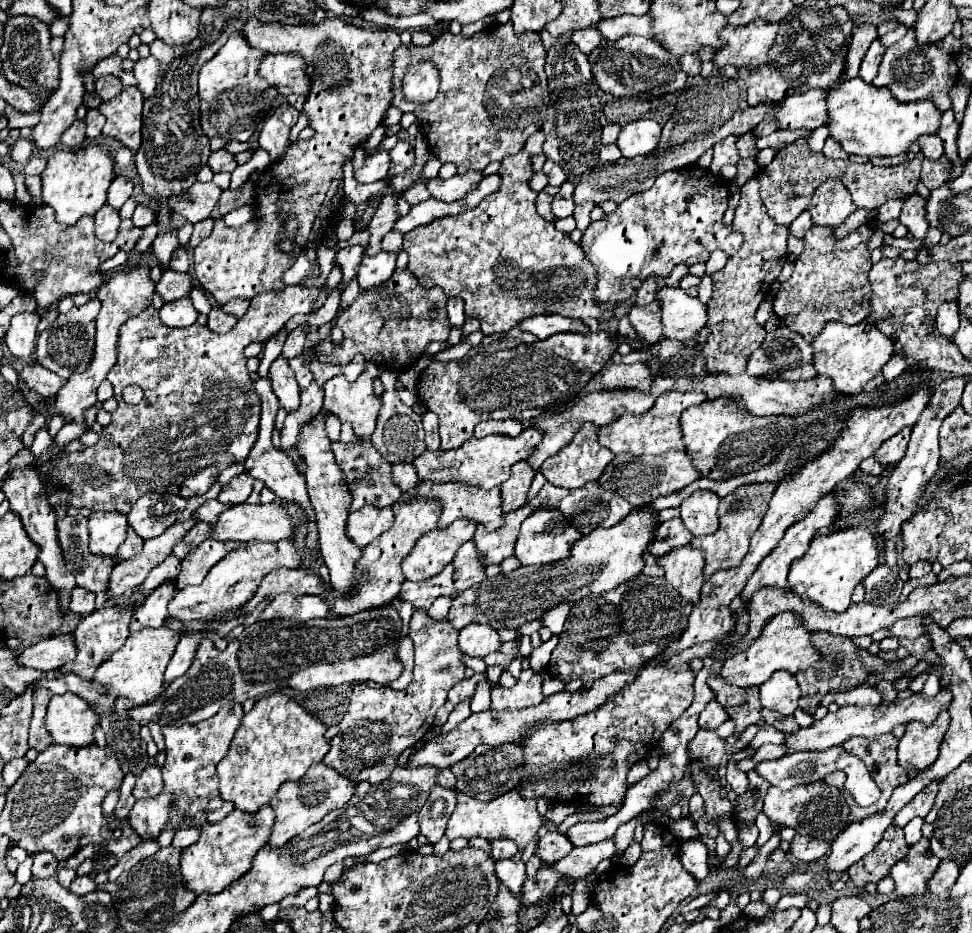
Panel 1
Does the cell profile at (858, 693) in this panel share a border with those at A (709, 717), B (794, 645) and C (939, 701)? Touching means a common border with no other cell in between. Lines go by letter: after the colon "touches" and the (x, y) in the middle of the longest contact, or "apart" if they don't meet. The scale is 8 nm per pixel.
A: apart
B: apart
C: touches (860, 705)

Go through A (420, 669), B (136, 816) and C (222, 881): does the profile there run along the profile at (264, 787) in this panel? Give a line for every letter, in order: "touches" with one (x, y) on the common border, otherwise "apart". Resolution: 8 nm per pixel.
A: touches (327, 752)
B: touches (226, 755)
C: touches (251, 812)

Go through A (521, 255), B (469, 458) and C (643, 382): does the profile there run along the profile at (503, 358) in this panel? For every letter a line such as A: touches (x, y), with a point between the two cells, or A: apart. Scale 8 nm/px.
A: touches (501, 331)
B: touches (458, 447)
C: touches (605, 366)

